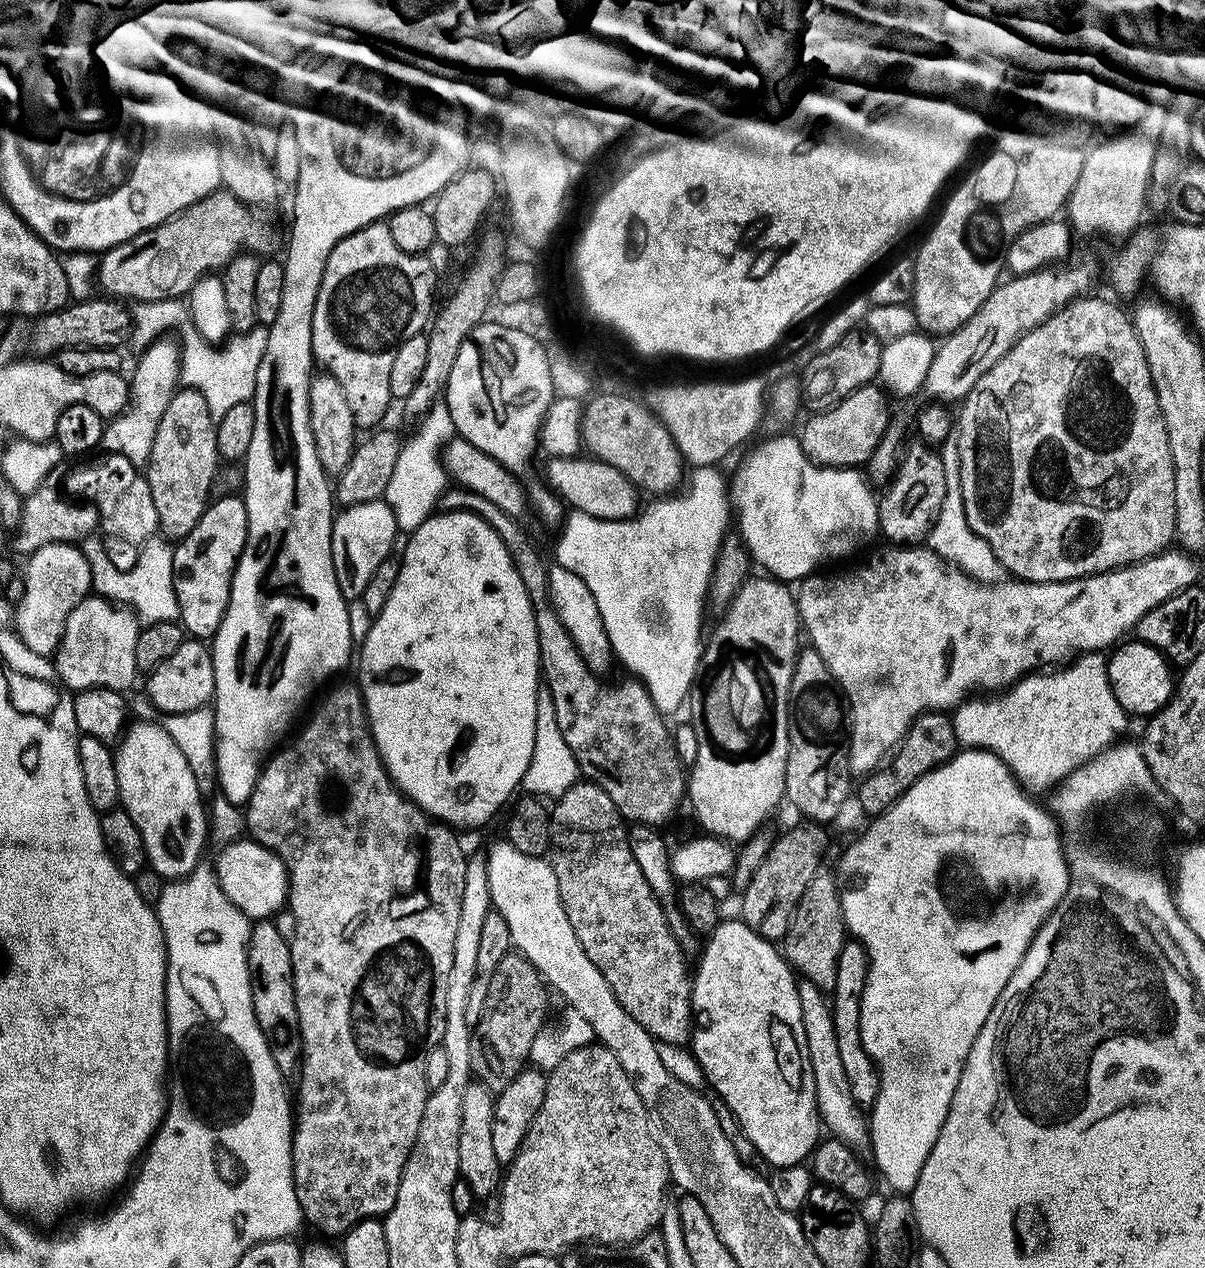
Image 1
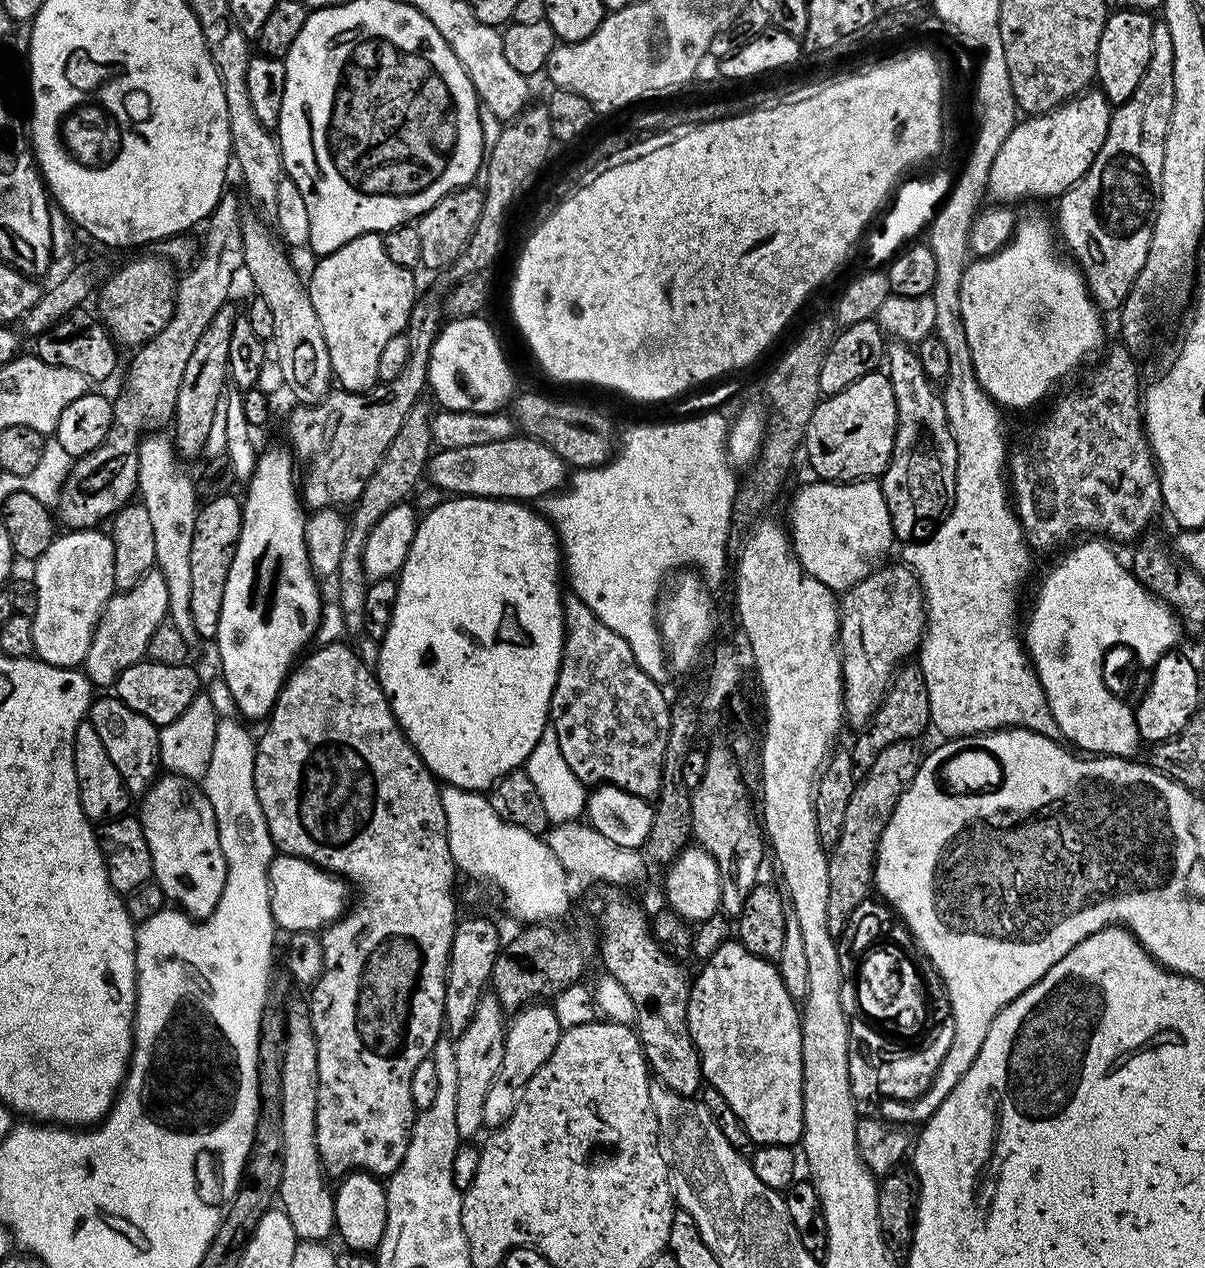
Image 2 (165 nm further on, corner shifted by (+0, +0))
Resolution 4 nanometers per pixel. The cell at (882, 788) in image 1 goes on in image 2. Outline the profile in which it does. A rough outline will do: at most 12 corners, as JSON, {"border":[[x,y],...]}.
{"border":[[901,667],[874,722],[850,748],[869,772],[878,754],[912,742],[930,724],[930,694],[919,667]]}

